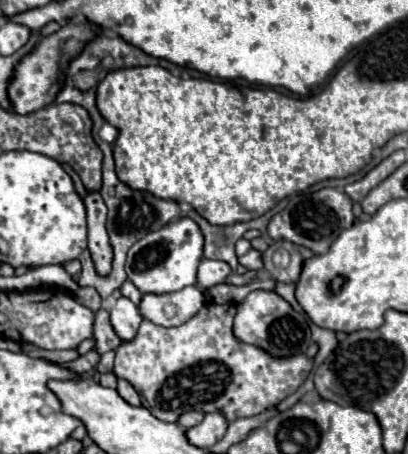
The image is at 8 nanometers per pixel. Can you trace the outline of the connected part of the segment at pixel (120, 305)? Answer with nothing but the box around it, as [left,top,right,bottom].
[110,297,142,341]

